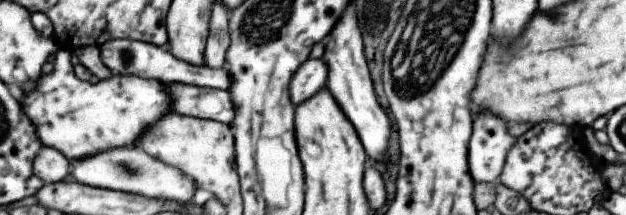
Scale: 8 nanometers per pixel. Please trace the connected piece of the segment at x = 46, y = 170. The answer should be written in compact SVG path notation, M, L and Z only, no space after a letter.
M41 146L33 155L31 171L44 184L53 184L63 181L67 177L67 167L70 161L53 147Z

